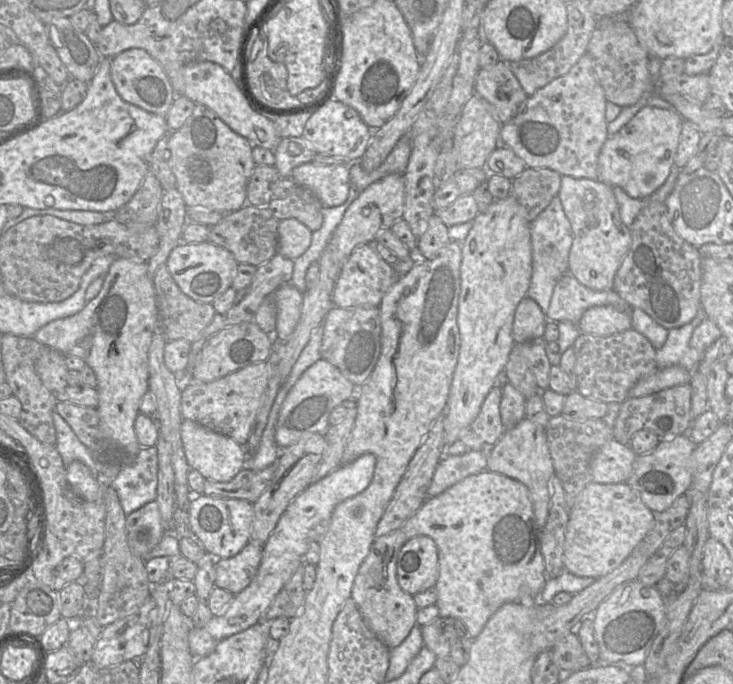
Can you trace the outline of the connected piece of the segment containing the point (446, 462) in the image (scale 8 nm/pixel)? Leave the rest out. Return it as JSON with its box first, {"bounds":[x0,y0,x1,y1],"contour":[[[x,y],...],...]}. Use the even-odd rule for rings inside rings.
{"bounds":[426,449,487,497],"contour":[[[468,449],[462,455],[445,455],[438,463],[426,490],[427,497],[435,497],[466,478],[487,469],[487,451]]]}

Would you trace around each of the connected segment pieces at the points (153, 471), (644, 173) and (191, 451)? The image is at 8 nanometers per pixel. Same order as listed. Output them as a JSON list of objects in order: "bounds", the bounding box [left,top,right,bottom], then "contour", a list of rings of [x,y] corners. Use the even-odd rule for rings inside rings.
[{"bounds":[111,447,158,516],"contour":[[[141,447],[135,460],[125,462],[119,474],[111,482],[127,516],[145,504],[155,501],[157,484],[158,455],[156,447]]]},{"bounds":[597,105,683,199],"contour":[[[646,105],[617,133],[609,135],[598,158],[597,180],[621,187],[635,199],[649,198],[668,178],[674,165],[683,118],[672,110]]]},{"bounds":[180,419,248,482],"contour":[[[188,419],[182,421],[180,432],[190,469],[199,471],[205,479],[229,482],[243,469],[248,452],[244,446],[231,437],[212,431]]]}]

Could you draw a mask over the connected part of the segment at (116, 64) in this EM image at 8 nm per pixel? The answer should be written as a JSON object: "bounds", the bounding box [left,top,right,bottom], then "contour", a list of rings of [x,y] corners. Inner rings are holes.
{"bounds":[111,48,177,117],"contour":[[[132,48],[111,59],[111,79],[119,96],[127,103],[166,117],[177,94],[162,66],[144,49]]]}

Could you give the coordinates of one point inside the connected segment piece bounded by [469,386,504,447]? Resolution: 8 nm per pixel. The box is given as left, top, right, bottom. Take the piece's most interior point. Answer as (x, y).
(487, 425)

